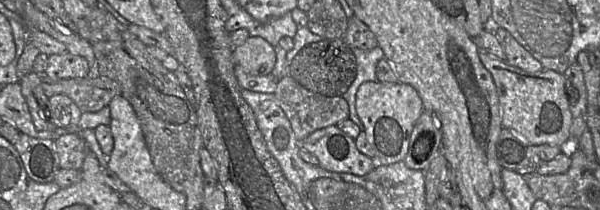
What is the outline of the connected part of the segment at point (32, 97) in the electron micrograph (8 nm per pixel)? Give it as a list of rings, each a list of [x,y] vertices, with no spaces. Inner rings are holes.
[[[31,72],[20,79],[22,94],[28,104],[33,122],[38,130],[54,132],[56,124],[51,116],[48,97],[42,90],[43,77]]]

